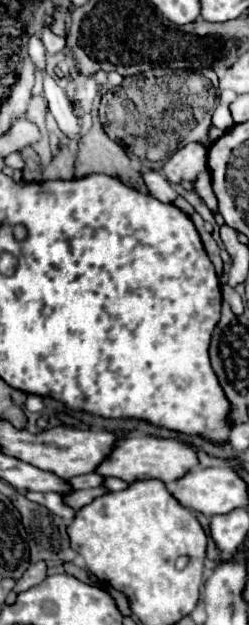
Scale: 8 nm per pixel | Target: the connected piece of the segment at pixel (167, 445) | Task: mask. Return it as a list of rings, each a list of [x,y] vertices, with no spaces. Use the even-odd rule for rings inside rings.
[[[129,437],[113,449],[113,457],[105,459],[105,465],[99,465],[97,473],[103,477],[119,477],[127,483],[159,479],[163,483],[173,483],[187,475],[193,467],[199,465],[197,449],[193,445],[181,443],[179,439],[161,439],[161,437]]]

